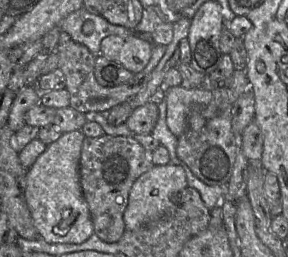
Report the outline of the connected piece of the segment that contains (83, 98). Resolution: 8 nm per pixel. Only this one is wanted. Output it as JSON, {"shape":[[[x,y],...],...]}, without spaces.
{"shape":[[[70,40],[68,43],[58,45],[56,51],[59,56],[58,70],[63,73],[66,81],[65,89],[69,94],[69,107],[83,114],[106,113],[114,106],[128,102],[146,86],[150,79],[151,74],[141,71],[134,74],[133,78],[127,83],[113,87],[103,87],[95,78],[96,55],[92,54],[86,46]]]}

